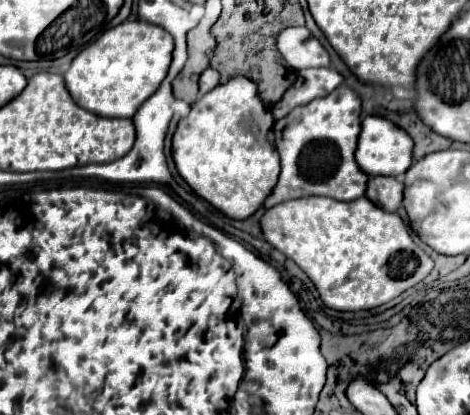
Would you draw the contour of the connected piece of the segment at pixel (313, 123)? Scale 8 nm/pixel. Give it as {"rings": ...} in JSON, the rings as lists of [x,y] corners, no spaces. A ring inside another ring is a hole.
{"rings":[[[340,85],[330,95],[314,99],[310,101],[310,105],[302,105],[282,121],[276,121],[274,133],[276,147],[282,159],[282,171],[278,185],[258,213],[264,213],[266,209],[282,201],[310,195],[324,195],[338,201],[354,201],[362,197],[366,193],[366,183],[370,177],[362,173],[354,159],[362,123],[360,111],[362,107],[358,95],[352,89]]]}

